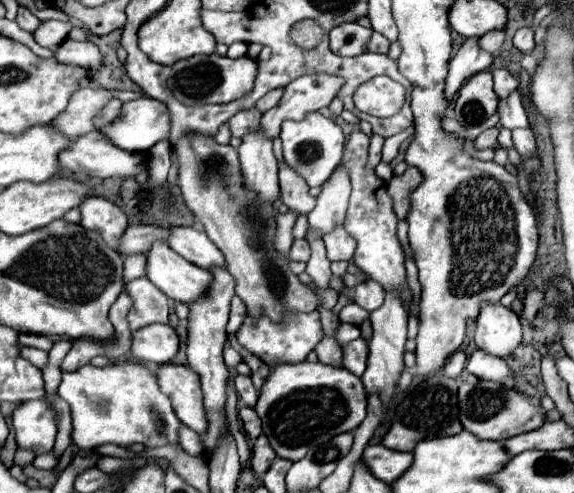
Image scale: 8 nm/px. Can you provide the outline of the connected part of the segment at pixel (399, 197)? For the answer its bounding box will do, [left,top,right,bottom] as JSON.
[387,168,421,220]

